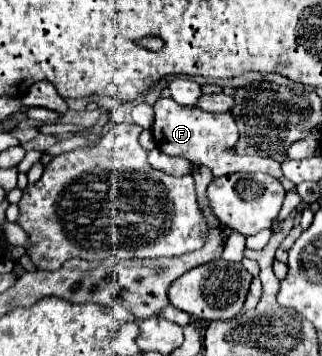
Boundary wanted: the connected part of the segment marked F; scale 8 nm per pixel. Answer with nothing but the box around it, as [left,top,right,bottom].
[152,97,283,179]

